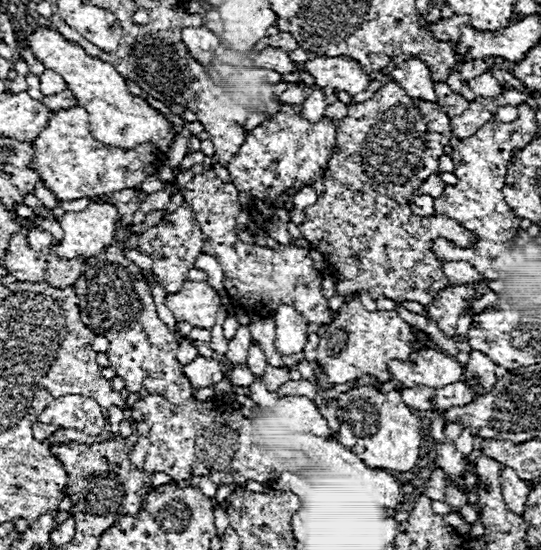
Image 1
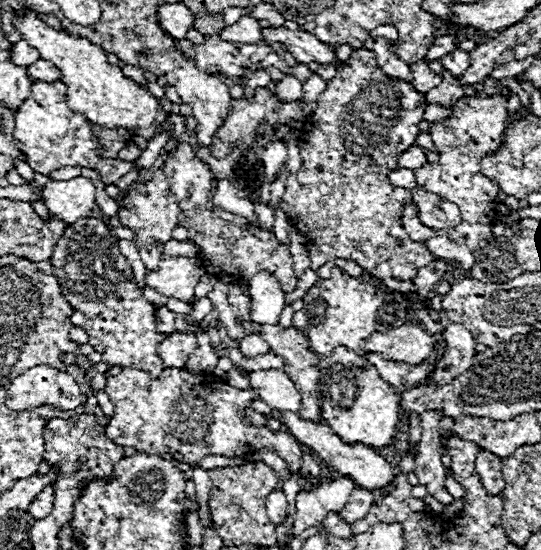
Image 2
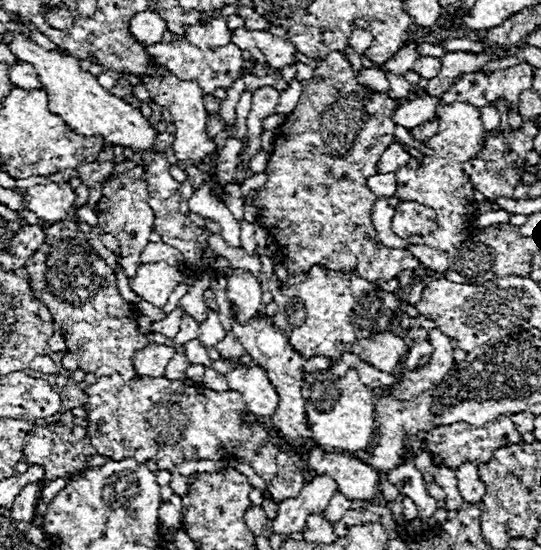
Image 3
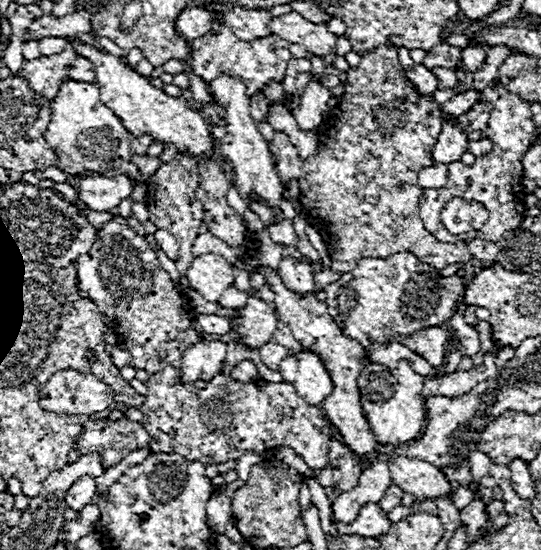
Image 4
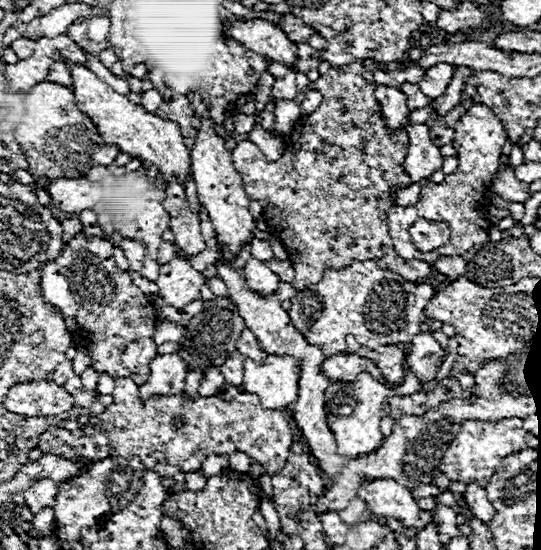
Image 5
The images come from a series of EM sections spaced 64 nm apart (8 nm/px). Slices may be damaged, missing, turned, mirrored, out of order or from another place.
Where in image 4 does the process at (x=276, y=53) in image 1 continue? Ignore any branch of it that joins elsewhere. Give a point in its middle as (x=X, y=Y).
(x=249, y=24)

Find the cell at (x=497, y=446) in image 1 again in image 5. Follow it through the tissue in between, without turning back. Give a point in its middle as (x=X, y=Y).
(x=478, y=449)

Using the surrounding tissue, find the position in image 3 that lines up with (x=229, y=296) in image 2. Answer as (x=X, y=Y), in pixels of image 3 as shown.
(x=205, y=300)

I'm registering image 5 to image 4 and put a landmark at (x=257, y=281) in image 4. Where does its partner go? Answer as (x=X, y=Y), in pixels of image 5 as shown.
(x=220, y=290)

